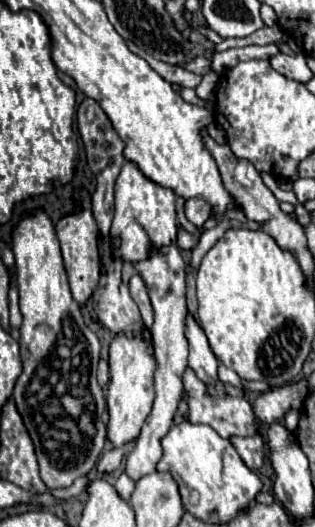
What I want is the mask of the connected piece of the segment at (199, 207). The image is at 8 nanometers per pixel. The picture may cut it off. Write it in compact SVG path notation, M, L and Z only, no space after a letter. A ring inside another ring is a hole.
M188 199L186 201L186 219L198 227L198 231L202 233L204 229L204 223L208 219L208 213L210 213L210 207L202 201L202 199Z

